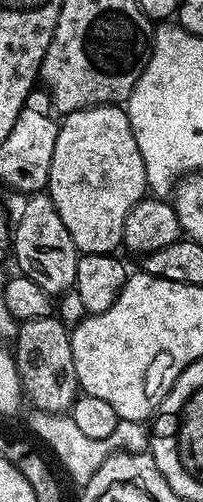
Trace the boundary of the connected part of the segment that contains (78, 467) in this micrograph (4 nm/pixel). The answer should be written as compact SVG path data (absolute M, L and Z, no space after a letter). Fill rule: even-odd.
M30 409L27 416L27 428L37 436L58 458L68 474L82 486L92 478L97 468L104 463L110 454L122 450L124 453L142 454L150 449L150 427L139 421L120 419L116 430L105 439L89 438L80 431L74 420L66 413L49 413L44 410Z

